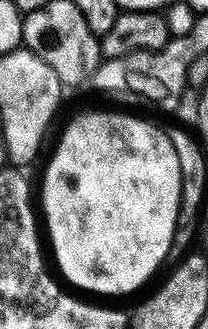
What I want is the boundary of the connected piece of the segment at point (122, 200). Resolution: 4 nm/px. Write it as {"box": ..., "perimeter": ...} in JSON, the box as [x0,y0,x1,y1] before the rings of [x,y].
{"box":[41,109,181,297],"perimeter":[[[93,109],[90,113],[81,113],[65,130],[61,133],[61,138],[57,141],[57,150],[53,153],[53,158],[49,161],[49,166],[45,169],[45,178],[41,181],[41,205],[45,208],[45,221],[43,217],[43,225],[49,228],[49,241],[53,244],[53,257],[57,260],[57,265],[61,268],[60,276],[70,281],[74,285],[72,288],[86,289],[89,293],[102,293],[105,297],[117,297],[120,293],[133,293],[136,289],[141,289],[153,277],[153,272],[160,267],[165,261],[165,256],[169,253],[169,248],[172,247],[173,241],[177,237],[177,212],[179,211],[179,203],[181,202],[181,176],[179,175],[179,158],[175,155],[175,147],[171,147],[171,139],[168,132],[164,128],[160,129],[157,125],[152,125],[149,121],[144,121],[141,117],[136,117],[133,113],[116,113],[113,109]]]}

